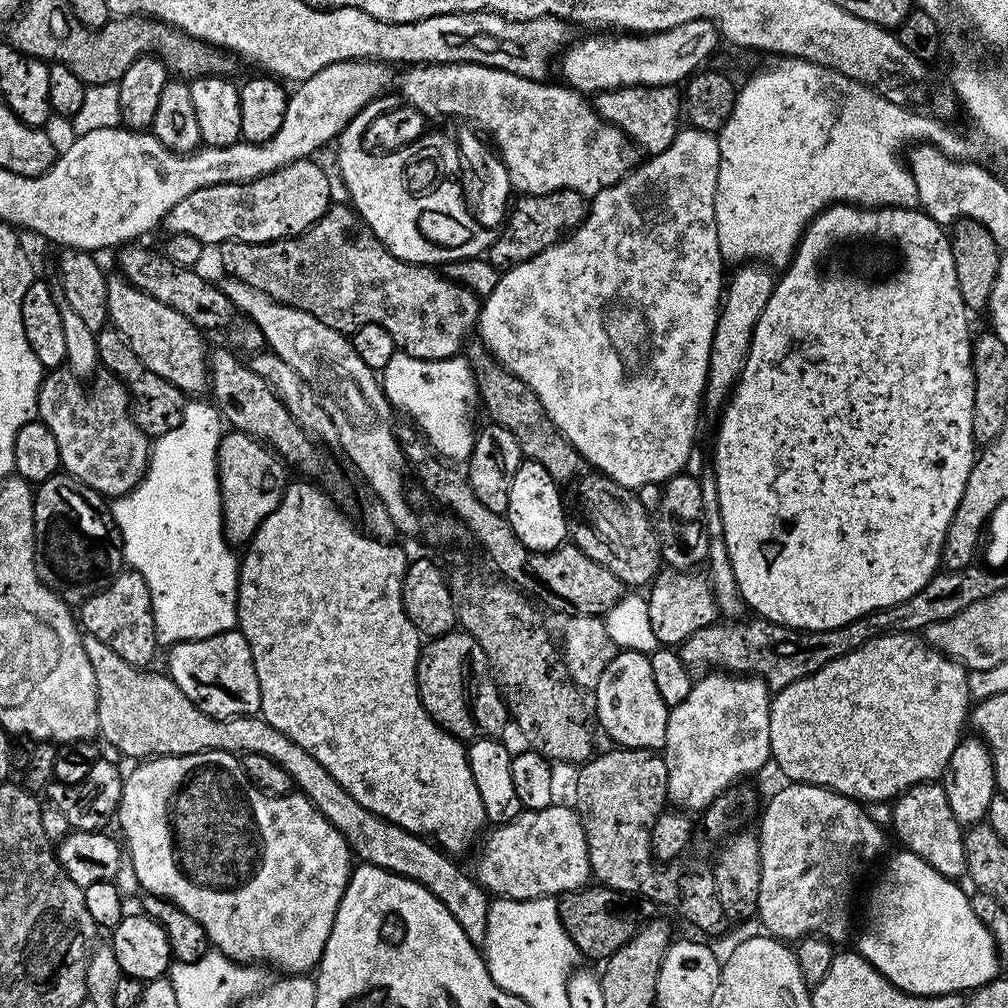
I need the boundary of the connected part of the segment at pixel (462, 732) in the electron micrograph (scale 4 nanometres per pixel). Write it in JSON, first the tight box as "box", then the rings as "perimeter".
{"box":[416,630,510,742],"perimeter":[[[453,630],[431,637],[420,649],[416,681],[420,701],[430,718],[461,742],[482,736],[499,737],[508,724],[508,716],[510,720],[510,708],[508,712],[504,705],[505,693],[492,675],[486,650],[478,646],[469,632]]]}

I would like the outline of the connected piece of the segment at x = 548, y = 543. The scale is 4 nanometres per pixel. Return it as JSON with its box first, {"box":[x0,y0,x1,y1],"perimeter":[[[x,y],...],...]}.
{"box":[506,459,569,552],"perimeter":[[[521,459],[518,474],[514,474],[514,482],[510,486],[510,506],[506,515],[514,534],[518,534],[518,538],[530,550],[549,552],[569,539],[560,488],[561,485],[548,473],[546,466]]]}

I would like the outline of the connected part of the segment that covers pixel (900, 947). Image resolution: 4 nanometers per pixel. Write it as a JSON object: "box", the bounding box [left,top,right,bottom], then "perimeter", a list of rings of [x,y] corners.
{"box":[858,851,1002,996],"perimeter":[[[899,851],[889,858],[868,900],[868,921],[860,932],[858,945],[860,956],[891,984],[912,996],[968,994],[997,979],[1002,971],[1000,954],[991,930],[974,914],[969,893],[964,893],[955,879],[938,874],[938,870],[918,858],[918,854]]]}

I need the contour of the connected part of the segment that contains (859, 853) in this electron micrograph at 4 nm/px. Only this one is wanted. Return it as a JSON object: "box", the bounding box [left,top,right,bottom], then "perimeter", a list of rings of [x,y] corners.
{"box":[758,782,885,942],"perimeter":[[[788,782],[783,785],[785,788],[780,788],[768,800],[768,805],[763,805],[762,811],[759,813],[758,821],[760,820],[760,832],[758,831],[758,839],[760,842],[760,857],[762,858],[762,886],[758,890],[758,920],[764,923],[763,931],[767,935],[781,942],[799,942],[805,936],[815,936],[817,934],[833,941],[839,942],[848,936],[848,920],[844,917],[844,912],[840,909],[840,892],[844,892],[856,879],[860,876],[860,871],[879,854],[884,848],[885,829],[880,827],[878,822],[874,822],[870,818],[867,807],[861,801],[852,800],[848,796],[838,794],[829,788],[823,788],[817,784],[798,784]]]}

